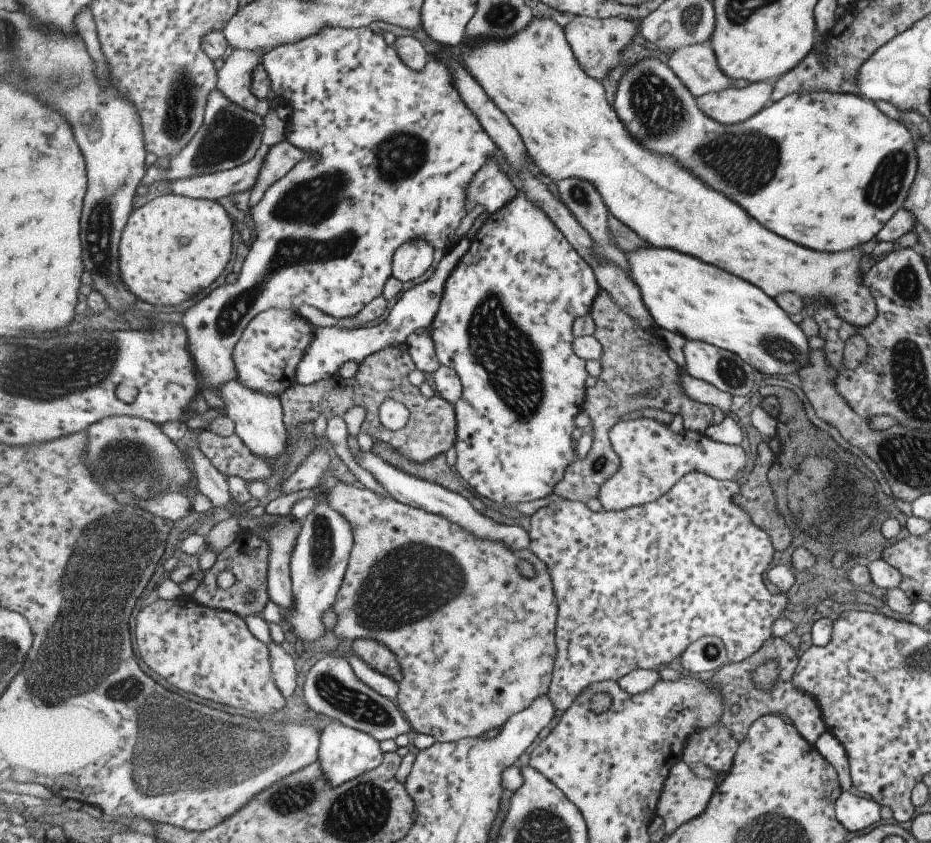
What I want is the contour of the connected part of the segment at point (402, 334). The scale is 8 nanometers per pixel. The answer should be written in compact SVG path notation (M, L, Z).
M463 236L461 240L445 251L438 262L434 273L425 281L407 289L394 304L388 317L374 327L356 329L335 327L317 327L316 336L309 346L297 369L297 384L312 385L323 379L337 375L339 368L352 360L361 364L367 357L379 353L380 350L404 345L415 330L430 329L440 312L440 304L444 297L444 288L448 284L451 273L460 265L461 259L469 252L472 240Z

